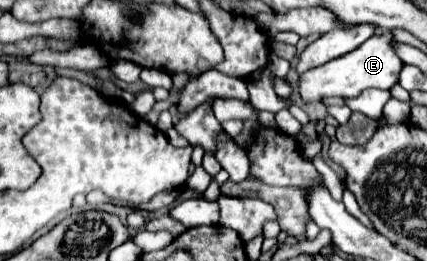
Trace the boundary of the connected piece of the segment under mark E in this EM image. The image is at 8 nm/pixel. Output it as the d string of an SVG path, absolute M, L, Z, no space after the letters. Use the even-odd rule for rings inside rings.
M385 33L381 37L373 35L369 37L361 47L355 51L337 57L321 67L315 67L311 71L305 71L299 75L299 95L305 103L319 103L325 97L343 97L351 99L357 97L363 89L377 87L377 89L391 89L399 81L399 71L403 67L403 61L395 55L391 47L391 33Z

